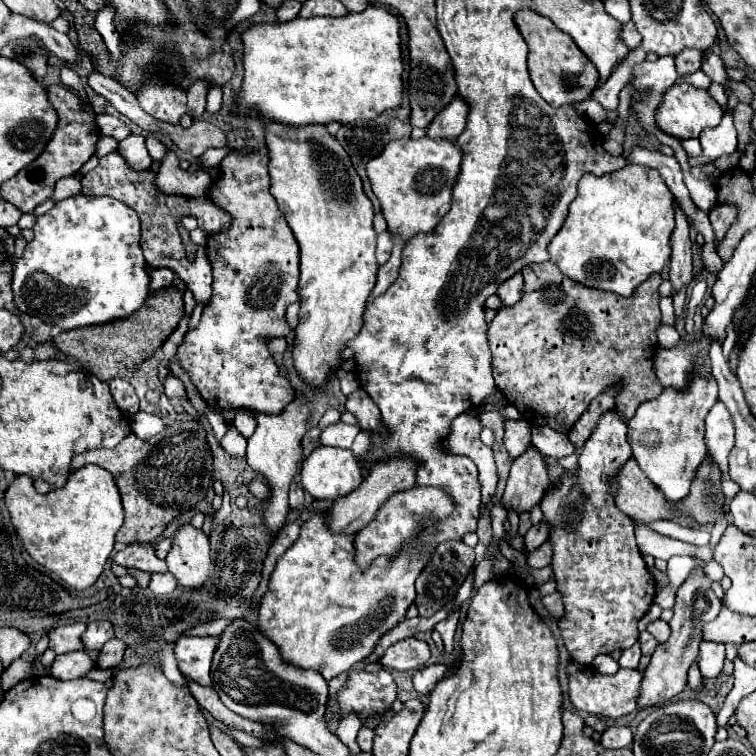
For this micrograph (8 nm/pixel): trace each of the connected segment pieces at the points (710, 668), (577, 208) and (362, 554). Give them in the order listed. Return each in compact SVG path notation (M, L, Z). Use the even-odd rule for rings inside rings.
M702 642L698 654L698 666L704 678L716 678L722 672L724 664L724 644Z
M626 164L622 170L594 176L584 174L578 184L578 196L570 204L566 222L558 234L548 244L550 260L560 268L564 276L576 280L584 286L614 292L618 296L630 296L638 284L642 284L650 274L660 272L670 258L670 234L674 230L674 210L672 210L672 192L664 184L662 176L638 164Z
M414 486L412 490L404 490L400 494L394 494L380 506L380 512L376 512L376 518L368 526L356 532L354 536L354 562L362 570L370 566L380 556L398 556L408 550L416 550L418 554L424 554L424 546L418 542L418 536L432 524L442 522L450 518L456 512L456 504L452 502L452 496L444 488L432 488L432 486Z

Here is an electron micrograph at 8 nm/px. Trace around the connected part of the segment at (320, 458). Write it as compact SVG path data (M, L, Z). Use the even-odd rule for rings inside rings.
M318 446L314 452L302 462L302 486L312 494L316 500L338 500L346 496L348 492L356 490L360 482L364 480L364 470L358 464L358 458L344 448L332 448L332 446Z

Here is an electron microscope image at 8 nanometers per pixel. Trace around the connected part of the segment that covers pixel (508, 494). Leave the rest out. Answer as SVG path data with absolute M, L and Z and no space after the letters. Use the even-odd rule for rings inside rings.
M530 444L528 450L512 464L502 504L514 512L532 510L532 506L544 498L550 484L544 456L534 444Z

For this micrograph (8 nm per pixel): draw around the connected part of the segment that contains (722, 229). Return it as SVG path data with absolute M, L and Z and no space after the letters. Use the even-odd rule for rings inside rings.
M714 206L710 210L710 224L714 228L714 236L716 236L716 244L722 242L724 234L728 232L728 228L732 226L732 222L736 220L736 206Z

